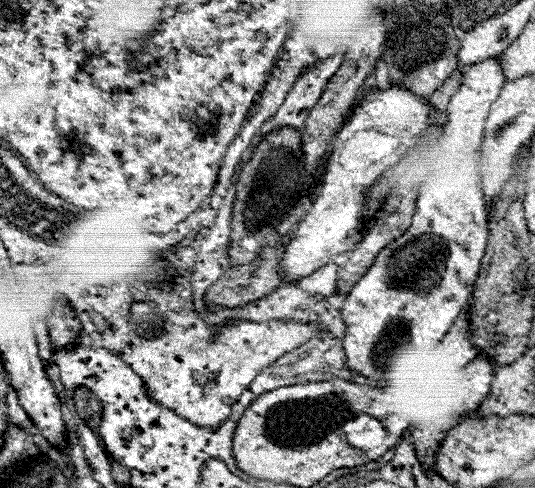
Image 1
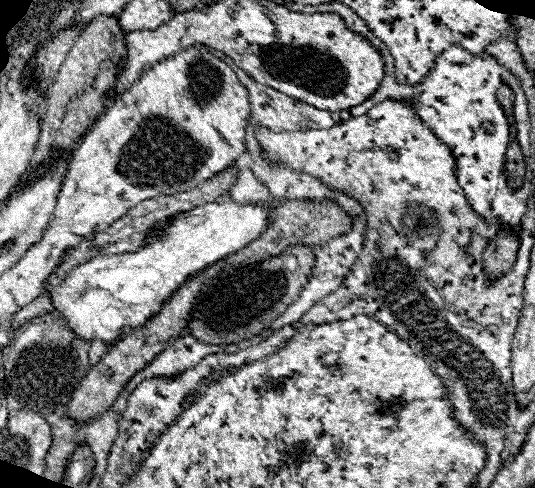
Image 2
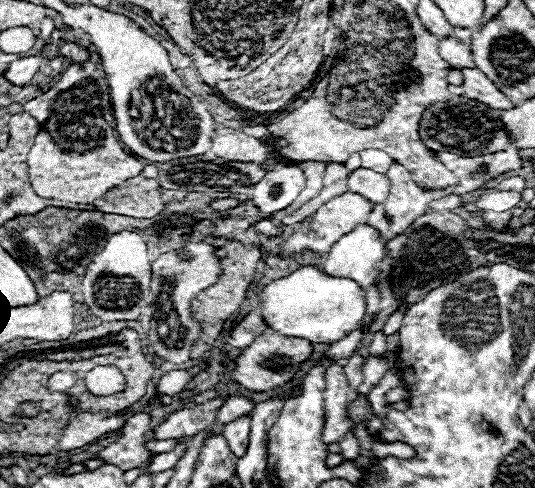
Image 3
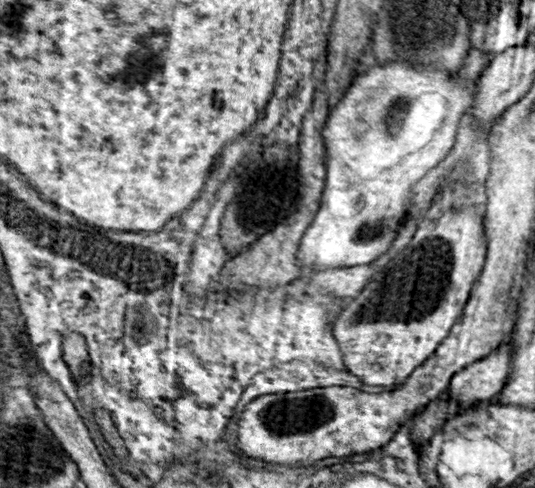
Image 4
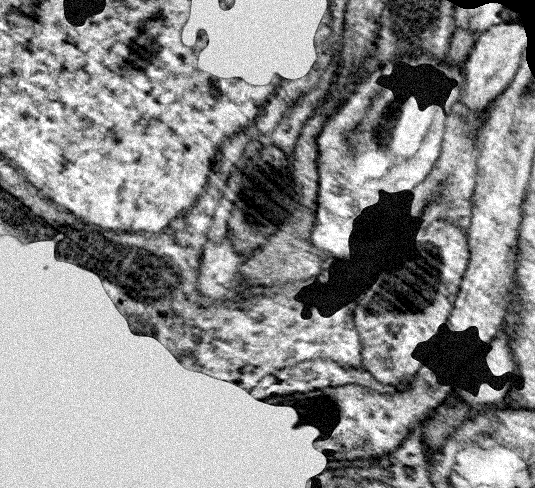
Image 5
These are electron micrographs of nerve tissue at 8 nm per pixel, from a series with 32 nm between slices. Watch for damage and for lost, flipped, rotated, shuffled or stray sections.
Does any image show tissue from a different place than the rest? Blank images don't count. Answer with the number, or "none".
3

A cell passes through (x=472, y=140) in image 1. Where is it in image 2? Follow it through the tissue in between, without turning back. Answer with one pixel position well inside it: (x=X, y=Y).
(x=192, y=116)

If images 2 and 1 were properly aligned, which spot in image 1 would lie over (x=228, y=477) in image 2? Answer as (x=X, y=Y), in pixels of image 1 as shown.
(x=210, y=4)

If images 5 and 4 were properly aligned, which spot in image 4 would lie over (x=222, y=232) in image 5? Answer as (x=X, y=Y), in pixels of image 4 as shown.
(x=215, y=231)

